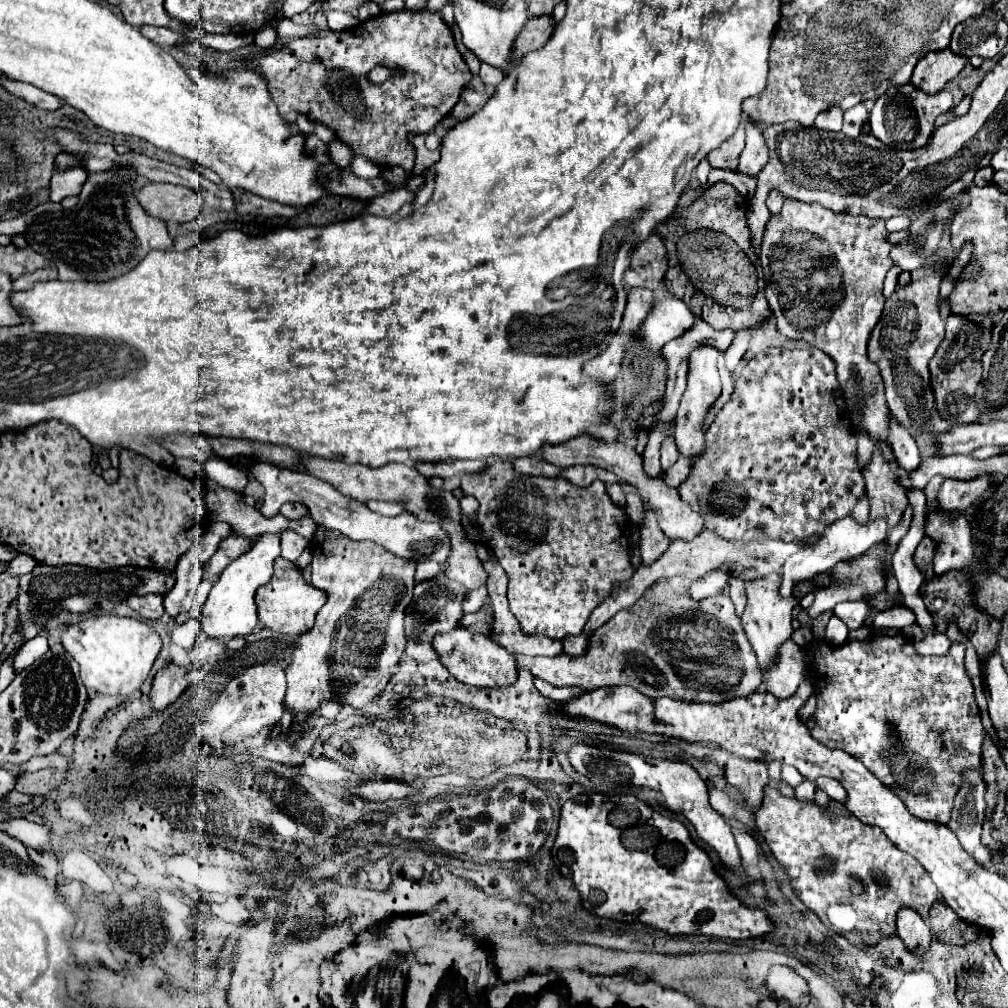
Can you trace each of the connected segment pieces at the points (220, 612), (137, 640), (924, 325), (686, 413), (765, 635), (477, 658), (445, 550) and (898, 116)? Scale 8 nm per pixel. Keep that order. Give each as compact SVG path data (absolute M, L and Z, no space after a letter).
M263 534L255 540L253 548L239 556L235 564L229 564L219 580L213 584L207 602L203 604L201 626L207 638L231 640L235 636L247 636L257 626L257 606L255 606L255 590L265 584L273 576L273 560L281 554L281 538L279 534Z
M97 616L69 626L63 634L65 650L75 658L87 690L97 694L133 694L149 676L161 650L161 638L149 622L137 618Z
M933 272L903 290L895 290L893 296L885 302L885 310L871 332L871 350L867 352L871 362L875 362L881 370L887 406L895 418L911 432L915 438L921 458L935 456L937 448L933 440L937 434L947 432L949 424L939 418L933 406L933 392L929 382L929 360L939 348L945 336L945 324L939 316L937 298L939 298L939 282L943 272Z
M699 346L693 352L689 352L689 356L687 356L689 358L689 362L687 362L687 390L681 398L679 412L675 418L675 442L677 442L679 452L691 460L695 460L699 456L699 452L703 450L703 430L701 430L703 418L705 418L709 406L721 394L717 356L719 356L719 350L713 346Z
M769 574L767 578L755 580L755 582L745 582L747 586L747 606L745 612L741 614L741 626L747 634L747 640L751 642L755 656L759 660L759 670L765 674L771 670L777 662L779 656L779 646L791 638L793 626L791 626L791 610L797 604L797 600L791 598L781 598L779 596L779 574Z
M457 626L447 634L439 634L433 640L441 664L463 684L477 688L507 688L517 682L517 660L505 648L497 646L489 636L481 632L471 632Z
M255 464L251 470L255 478L263 484L265 488L265 498L261 502L261 508L257 508L263 516L271 518L279 514L279 508L287 502L301 502L309 508L313 522L327 528L327 530L339 530L341 534L349 536L351 540L371 540L391 554L407 560L415 560L417 564L423 560L435 560L435 562L445 562L449 556L449 536L439 524L431 522L419 522L413 514L401 512L399 516L381 516L371 512L363 502L357 502L349 496L343 496L337 492L331 484L303 472L303 470L289 470L289 468L277 468L273 464Z
M905 84L901 88L891 86L883 96L877 98L869 116L869 124L871 124L873 136L883 144L897 150L917 150L917 148L923 148L923 144L927 144L933 132L935 118L943 112L949 112L951 108L953 108L953 96L947 90L941 90L929 96L913 88L913 84Z

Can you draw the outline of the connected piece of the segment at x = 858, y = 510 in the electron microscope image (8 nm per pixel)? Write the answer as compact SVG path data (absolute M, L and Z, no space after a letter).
M863 496L863 500L859 500L859 504L851 510L851 518L859 524L867 524L869 520L869 504L867 504L867 496Z

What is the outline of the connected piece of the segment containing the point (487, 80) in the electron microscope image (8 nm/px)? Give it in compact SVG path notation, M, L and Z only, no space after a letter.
M481 64L479 78L483 80L483 84L485 84L485 86L493 86L493 88L495 88L497 84L501 84L501 82L503 82L505 74L503 74L501 70L497 70L497 68L493 68L493 66L489 66L489 64Z

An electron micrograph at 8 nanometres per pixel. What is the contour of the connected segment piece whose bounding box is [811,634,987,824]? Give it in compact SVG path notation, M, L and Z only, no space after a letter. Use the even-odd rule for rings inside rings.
M871 636L871 638L867 638L867 640L863 640L863 642L857 642L857 640L847 640L845 644L841 644L841 646L833 646L833 644L829 644L829 642L819 642L819 644L815 644L813 646L813 664L811 664L811 676L813 676L813 694L815 694L815 698L817 698L817 710L815 710L815 728L811 730L811 734L813 734L813 738L817 738L819 742L823 742L825 746L829 746L829 748L839 748L839 750L843 750L843 752L847 752L847 754L851 754L853 758L857 758L857 760L861 760L867 768L869 768L869 772L873 772L875 776L883 776L883 740L893 740L891 744L907 744L907 752L911 752L911 754L915 754L915 758L911 758L911 764L919 764L919 768L923 768L923 776L927 776L927 780L931 780L931 782L949 782L951 780L951 788L943 788L943 792L939 792L939 788L935 788L935 784L931 784L929 782L929 790L927 790L927 784L925 784L925 790L919 790L919 792L923 792L923 794L909 794L911 798L905 798L905 804L907 804L907 810L913 814L913 816L919 816L921 820L935 820L935 822L941 822L941 824L945 824L947 820L949 820L949 812L951 812L951 806L953 806L953 796L955 796L955 792L957 792L957 788L959 788L959 782L963 780L961 778L961 770L965 768L965 766L975 766L975 768L979 768L981 770L981 744L983 744L983 738L987 736L987 732L985 732L985 728L983 728L983 724L981 724L981 716L979 716L979 708L977 708L977 702L975 702L975 694L973 694L973 684L971 684L971 680L969 680L969 676L967 676L967 672L965 672L965 668L963 668L963 658L965 658L965 646L963 644L953 644L951 646L951 650L945 654L945 656L917 656L915 654L915 650L913 650L913 642L909 640L909 638L905 638L905 636ZM909 716L921 716L921 728L889 728L889 722L895 722L895 720L913 720L913 718L909 718ZM935 724L937 724L937 742L933 742L933 740L927 740L927 736L933 736L931 734L931 730L935 730ZM943 768L945 768L945 774L949 772L949 778L945 778L943 780L943 776L939 776L939 772L943 772Z

